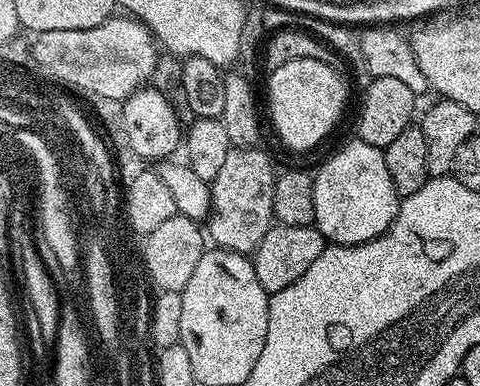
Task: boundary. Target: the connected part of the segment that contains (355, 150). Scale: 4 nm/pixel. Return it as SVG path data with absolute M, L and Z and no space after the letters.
M358 137L346 146L334 149L324 162L316 167L313 174L313 191L315 192L315 226L325 238L326 243L335 246L358 246L375 240L389 230L395 220L399 205L399 195L395 184L391 184L391 172L387 172L387 160L384 149L372 146Z

